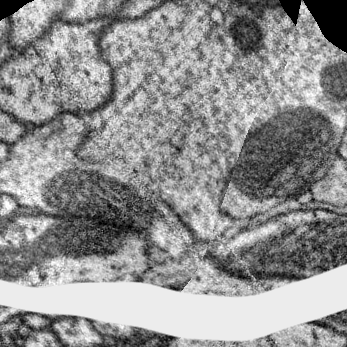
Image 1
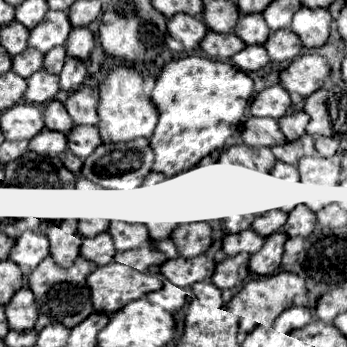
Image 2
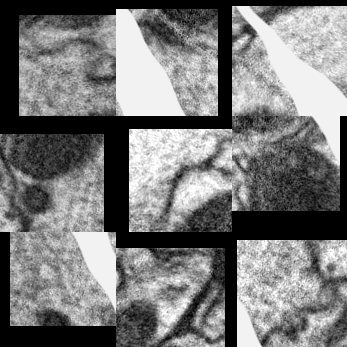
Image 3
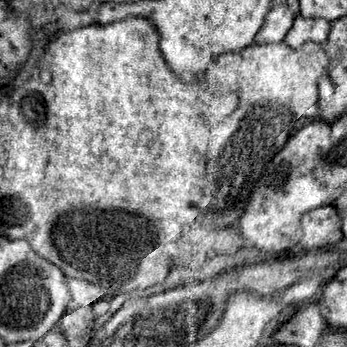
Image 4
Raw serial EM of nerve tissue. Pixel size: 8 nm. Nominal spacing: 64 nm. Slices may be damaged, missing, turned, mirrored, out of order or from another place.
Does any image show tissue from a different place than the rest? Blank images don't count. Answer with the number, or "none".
2

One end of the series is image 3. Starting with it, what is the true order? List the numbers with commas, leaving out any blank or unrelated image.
3, 1, 4

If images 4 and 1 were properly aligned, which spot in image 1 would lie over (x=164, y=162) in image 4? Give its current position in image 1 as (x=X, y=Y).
(x=180, y=157)

